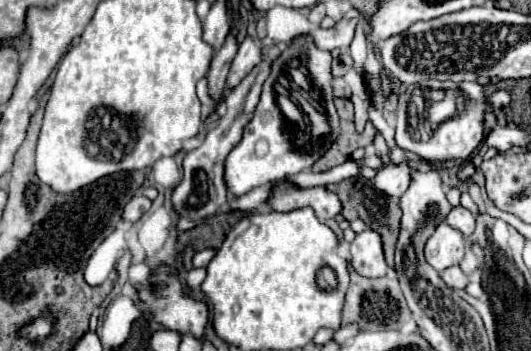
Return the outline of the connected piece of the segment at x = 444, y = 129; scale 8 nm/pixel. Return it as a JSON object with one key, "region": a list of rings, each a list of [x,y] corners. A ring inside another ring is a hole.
{"region":[[[427,80],[427,82],[423,82],[423,84],[413,84],[413,86],[409,86],[409,88],[405,90],[405,94],[403,94],[401,100],[399,100],[395,142],[397,142],[399,148],[411,150],[411,152],[423,156],[423,158],[429,160],[429,162],[433,162],[433,160],[435,160],[435,162],[445,162],[445,160],[469,160],[469,158],[473,156],[473,152],[475,152],[475,150],[481,146],[481,142],[483,142],[483,136],[485,136],[483,120],[485,120],[487,106],[489,106],[489,104],[487,104],[487,92],[485,92],[485,88],[483,88],[481,84],[477,84],[477,82],[459,82],[459,84],[455,84],[455,82]],[[417,86],[419,86],[419,88],[441,88],[441,90],[445,90],[445,88],[457,88],[457,90],[461,90],[461,92],[465,94],[465,98],[467,98],[465,112],[453,116],[451,120],[447,120],[447,122],[443,122],[443,124],[439,124],[439,128],[433,132],[433,136],[431,136],[427,142],[413,140],[413,138],[409,136],[409,132],[407,132],[407,104],[409,104],[411,92],[413,92]]]}

